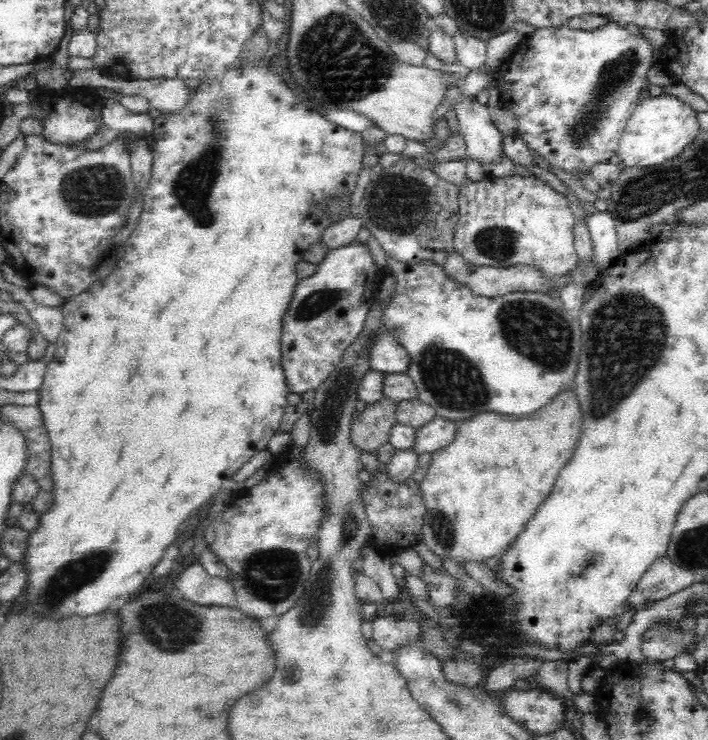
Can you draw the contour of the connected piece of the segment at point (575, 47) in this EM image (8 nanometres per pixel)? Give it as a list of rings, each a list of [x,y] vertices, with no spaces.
[[[612,21],[593,31],[571,29],[567,24],[559,27],[550,26],[536,29],[529,37],[525,37],[518,43],[509,60],[505,61],[495,72],[494,82],[497,83],[496,87],[501,92],[500,105],[514,113],[516,116],[516,136],[522,138],[525,144],[530,146],[530,150],[534,150],[540,158],[544,158],[545,162],[549,162],[552,166],[568,172],[570,176],[578,178],[582,174],[590,173],[592,167],[608,161],[610,156],[616,154],[627,120],[641,100],[640,93],[649,84],[646,79],[646,72],[652,67],[652,50],[648,40],[638,30]]]

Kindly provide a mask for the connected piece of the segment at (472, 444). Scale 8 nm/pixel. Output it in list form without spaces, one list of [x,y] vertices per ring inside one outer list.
[[[568,390],[562,391],[556,395],[554,400],[536,410],[534,414],[525,416],[524,418],[509,417],[506,415],[498,415],[492,412],[483,412],[482,414],[473,416],[471,419],[458,424],[454,440],[444,448],[434,451],[430,466],[428,467],[424,481],[420,483],[420,494],[423,498],[426,514],[421,532],[421,540],[430,548],[436,556],[448,556],[454,558],[454,562],[458,562],[460,566],[464,566],[467,562],[474,561],[482,563],[486,558],[492,556],[502,556],[503,552],[510,548],[511,544],[516,540],[516,537],[523,531],[528,521],[532,520],[536,509],[545,501],[545,498],[551,493],[555,481],[559,476],[559,472],[564,468],[564,465],[572,458],[572,452],[576,450],[581,430],[582,430],[582,411],[579,402],[576,402],[576,394]]]

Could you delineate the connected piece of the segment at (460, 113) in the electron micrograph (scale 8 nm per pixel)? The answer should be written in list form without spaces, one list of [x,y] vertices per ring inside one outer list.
[[[460,95],[451,108],[457,114],[459,133],[466,143],[465,160],[476,160],[480,164],[500,162],[504,158],[502,138],[506,134],[493,123],[488,106]]]

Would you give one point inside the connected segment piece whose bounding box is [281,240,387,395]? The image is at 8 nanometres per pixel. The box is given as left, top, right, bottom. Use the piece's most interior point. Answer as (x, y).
(326, 314)

